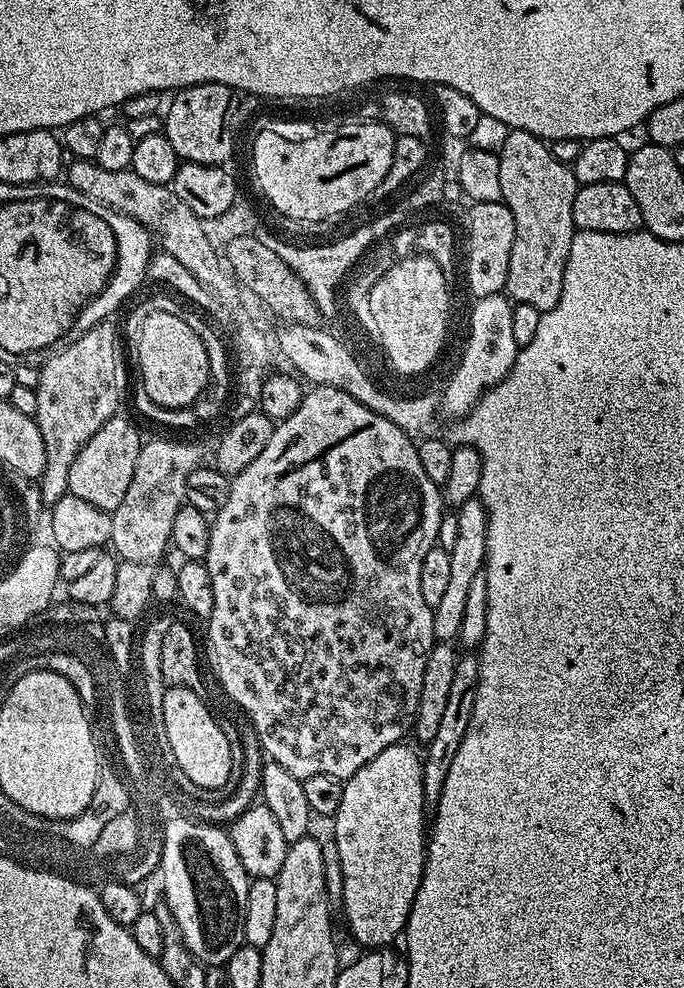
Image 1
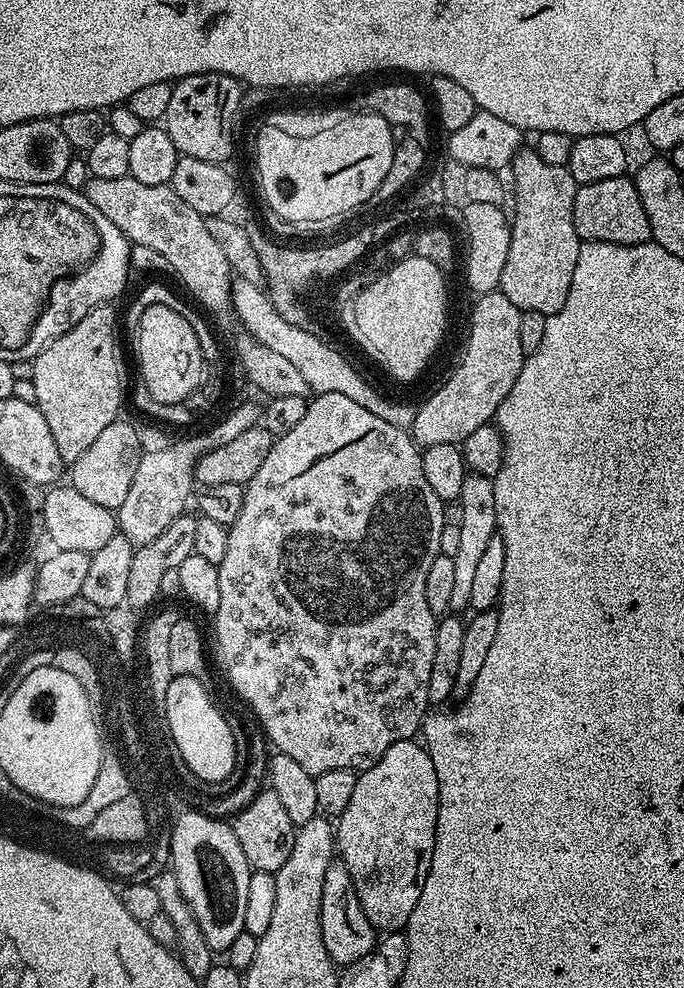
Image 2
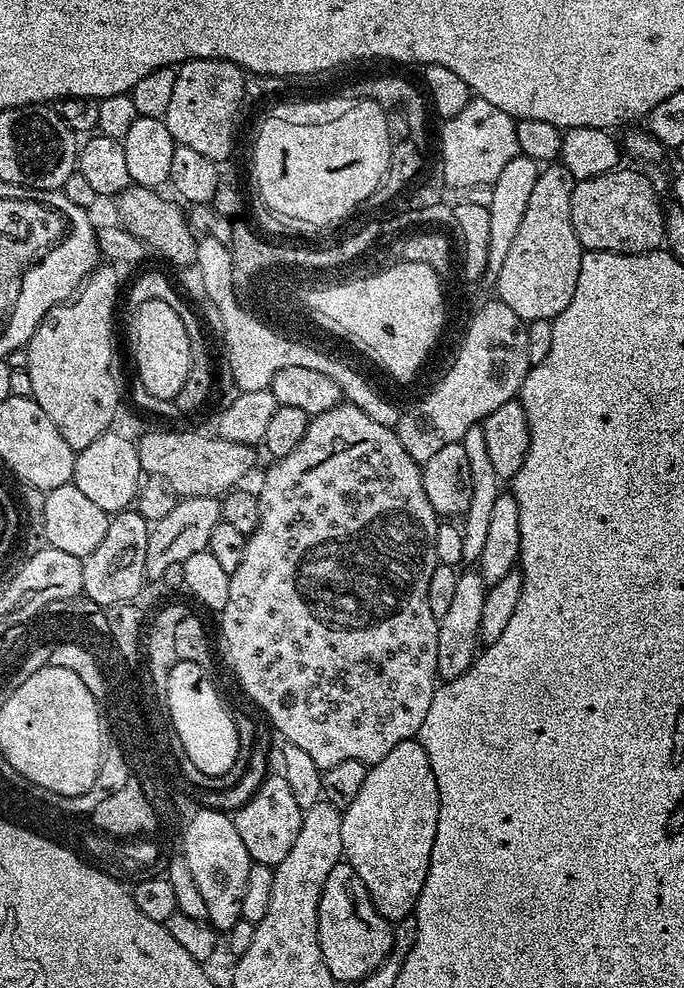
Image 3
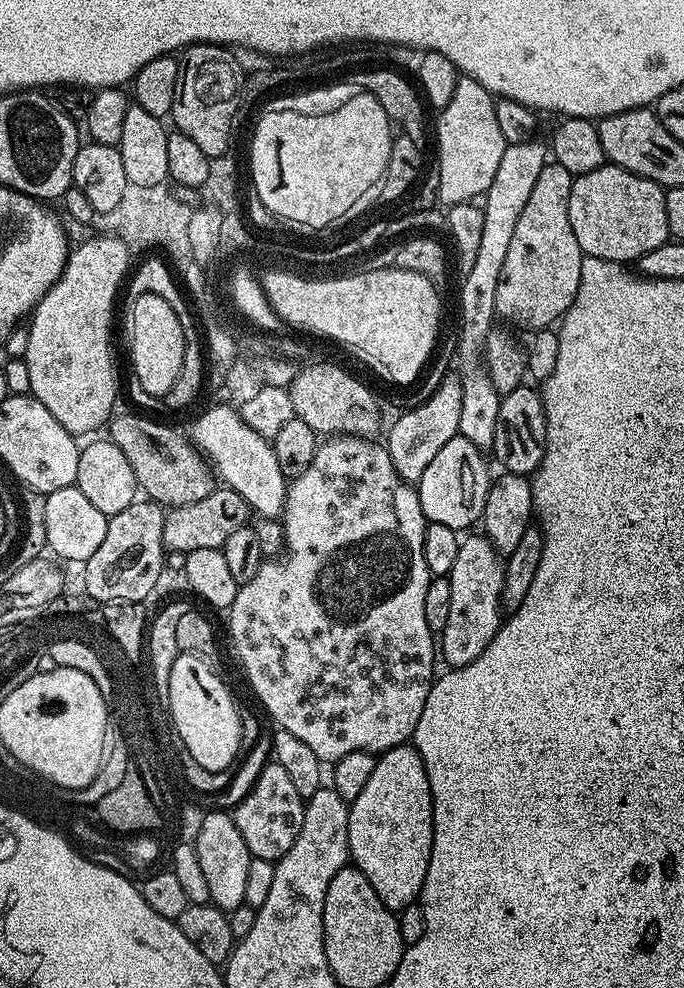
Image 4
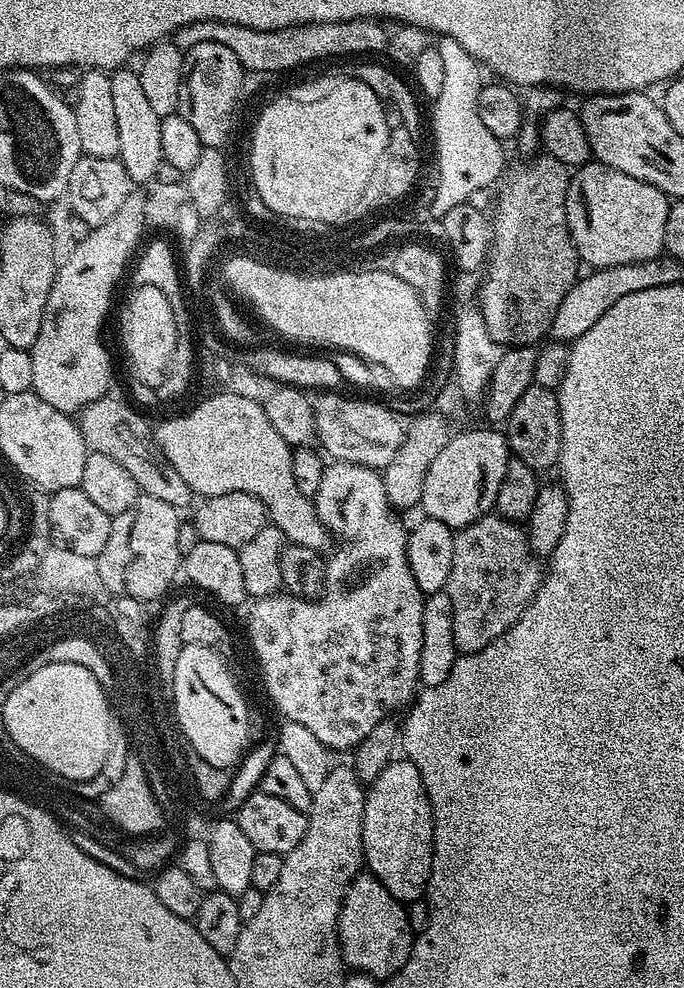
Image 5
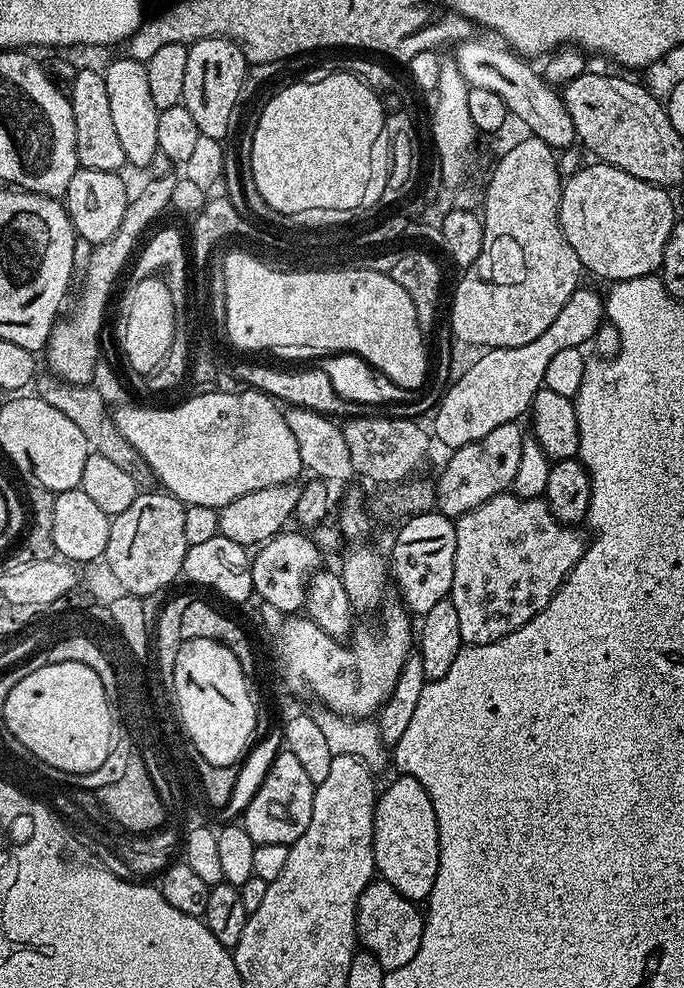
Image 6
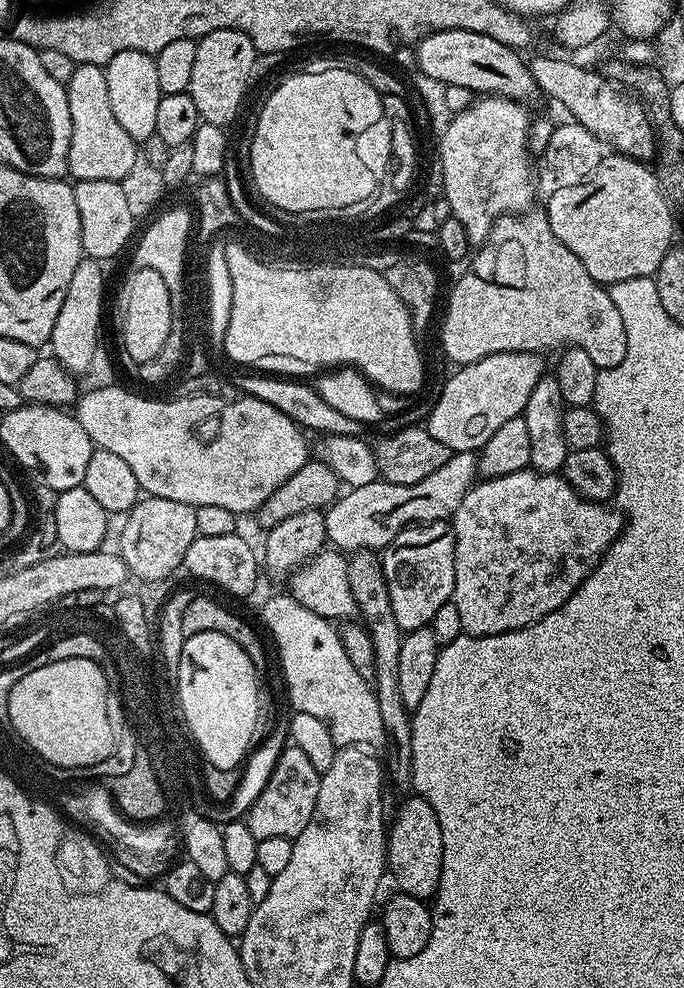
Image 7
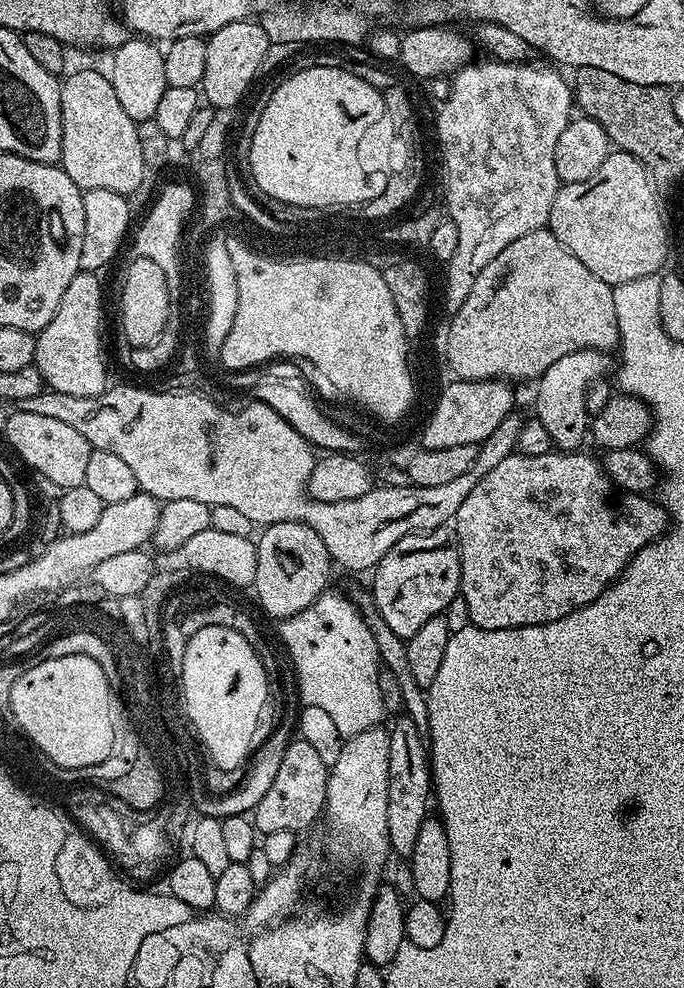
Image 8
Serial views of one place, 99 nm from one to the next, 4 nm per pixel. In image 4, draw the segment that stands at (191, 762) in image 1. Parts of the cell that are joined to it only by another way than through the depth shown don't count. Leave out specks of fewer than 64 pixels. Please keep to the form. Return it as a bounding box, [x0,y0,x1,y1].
[169,652,240,772]

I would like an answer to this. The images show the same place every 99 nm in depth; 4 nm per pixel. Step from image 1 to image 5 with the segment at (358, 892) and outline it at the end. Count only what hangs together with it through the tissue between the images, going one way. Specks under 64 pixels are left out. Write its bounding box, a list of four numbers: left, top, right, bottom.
[362,758,432,902]

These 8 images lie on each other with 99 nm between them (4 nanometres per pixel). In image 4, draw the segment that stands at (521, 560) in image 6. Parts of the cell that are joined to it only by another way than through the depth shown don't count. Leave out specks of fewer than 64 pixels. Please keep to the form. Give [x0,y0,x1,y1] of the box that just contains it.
[438,534,504,669]

